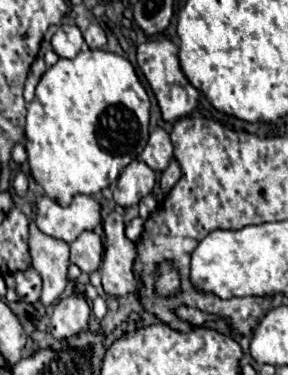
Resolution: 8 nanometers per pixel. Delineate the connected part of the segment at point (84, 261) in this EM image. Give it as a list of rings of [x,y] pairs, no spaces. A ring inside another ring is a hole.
[[[84,231],[76,241],[70,243],[70,261],[84,273],[92,273],[100,267],[102,241],[94,231]]]

